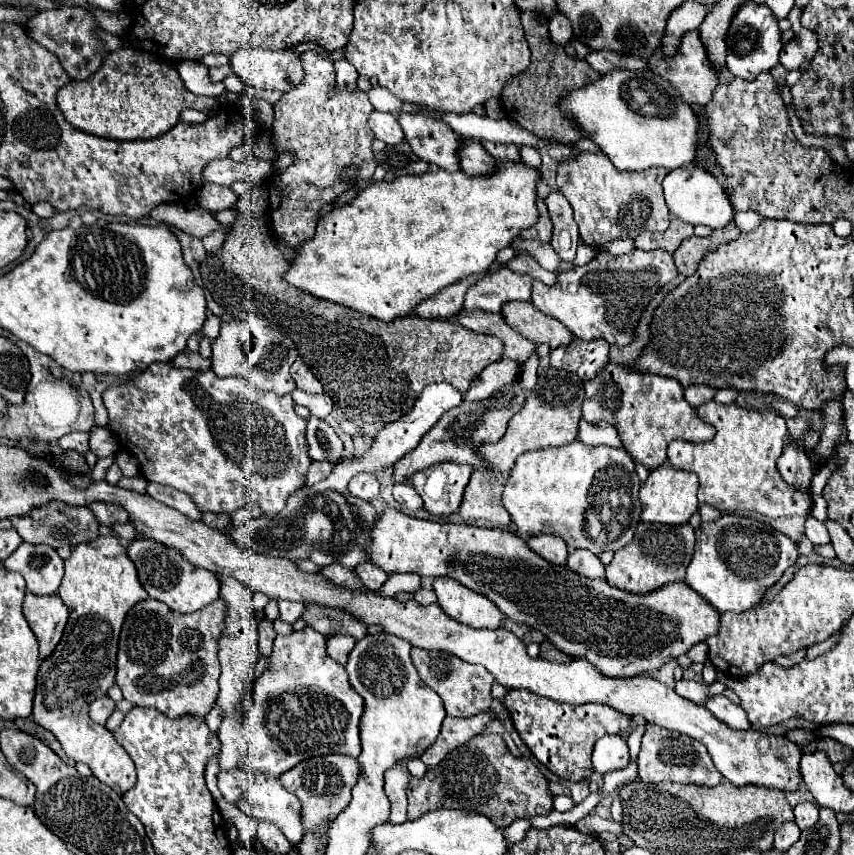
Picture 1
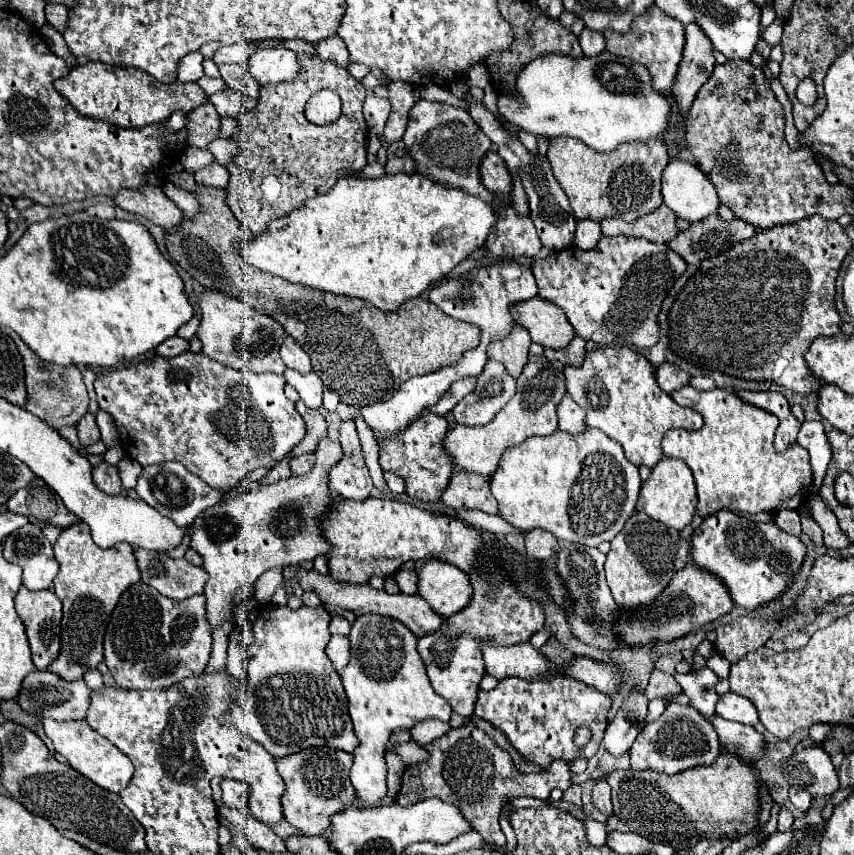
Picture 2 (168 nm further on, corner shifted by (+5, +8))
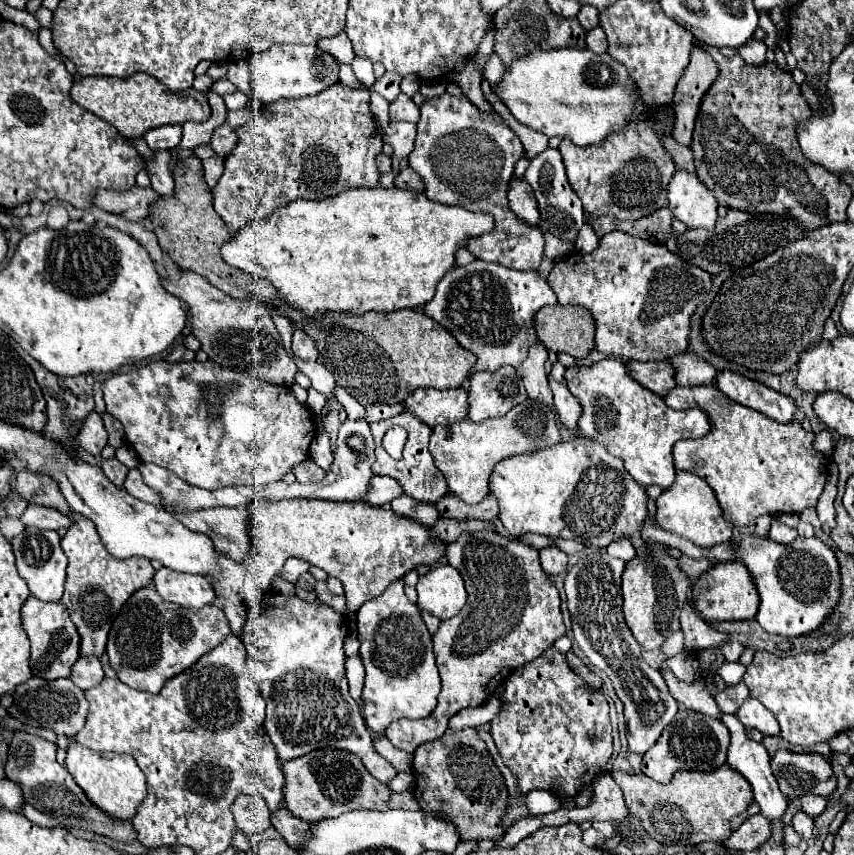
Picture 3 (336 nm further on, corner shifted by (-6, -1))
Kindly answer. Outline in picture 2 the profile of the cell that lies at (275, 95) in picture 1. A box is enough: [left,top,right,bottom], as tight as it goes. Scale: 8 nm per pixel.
[220,65,260,99]

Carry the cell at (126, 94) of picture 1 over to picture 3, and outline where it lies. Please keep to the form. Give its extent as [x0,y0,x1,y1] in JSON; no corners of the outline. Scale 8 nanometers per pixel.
[71,74,211,138]

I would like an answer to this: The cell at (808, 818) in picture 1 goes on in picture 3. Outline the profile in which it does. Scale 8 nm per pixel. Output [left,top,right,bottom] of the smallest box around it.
[799,794,827,818]

